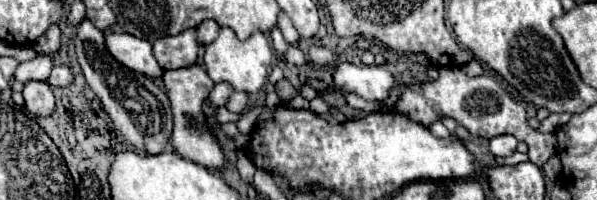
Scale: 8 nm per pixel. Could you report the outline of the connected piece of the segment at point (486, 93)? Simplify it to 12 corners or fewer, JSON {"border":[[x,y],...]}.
{"border":[[460,68],[406,88],[396,110],[430,126],[450,116],[474,136],[512,134],[542,166],[554,133],[490,76]]}

